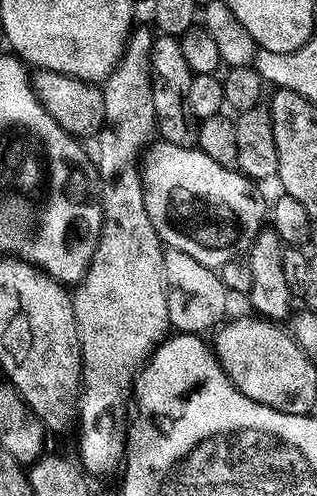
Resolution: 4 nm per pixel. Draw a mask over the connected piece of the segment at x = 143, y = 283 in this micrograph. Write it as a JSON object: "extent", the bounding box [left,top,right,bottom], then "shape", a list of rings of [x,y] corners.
{"extent":[72,25,170,476],"shape":[[[138,25],[136,29],[130,33],[129,36],[129,44],[125,48],[125,55],[121,57],[121,63],[114,68],[113,73],[109,75],[108,78],[105,79],[103,83],[103,93],[105,95],[105,121],[107,123],[107,132],[102,133],[100,137],[96,139],[97,142],[97,158],[95,154],[95,166],[97,166],[101,170],[113,170],[114,178],[110,180],[109,183],[106,184],[105,187],[100,187],[99,190],[99,201],[101,204],[101,212],[102,212],[102,219],[101,219],[101,241],[97,243],[97,251],[93,254],[93,263],[89,265],[89,271],[85,274],[85,277],[81,279],[79,285],[76,287],[75,293],[72,295],[73,299],[73,311],[75,312],[75,320],[77,321],[77,331],[79,332],[79,344],[81,345],[81,400],[79,403],[79,426],[81,422],[81,458],[79,457],[80,465],[83,467],[86,475],[94,476],[93,474],[113,474],[116,475],[118,471],[122,469],[123,463],[125,461],[125,444],[127,441],[127,415],[130,413],[131,406],[131,387],[137,377],[137,371],[140,367],[144,366],[149,355],[153,353],[156,345],[158,342],[162,341],[166,337],[167,331],[170,329],[169,325],[169,317],[167,316],[167,292],[165,291],[165,277],[163,276],[163,256],[165,255],[166,247],[163,245],[161,241],[161,237],[157,235],[155,232],[155,228],[151,224],[151,216],[147,216],[147,204],[145,203],[145,184],[142,178],[142,175],[139,173],[139,163],[142,161],[143,158],[143,151],[154,141],[155,135],[157,134],[157,117],[155,116],[155,104],[153,103],[153,77],[151,76],[151,72],[149,71],[149,53],[151,52],[151,48],[153,47],[153,39],[155,37],[154,31],[150,29],[148,30],[147,27]]]}

